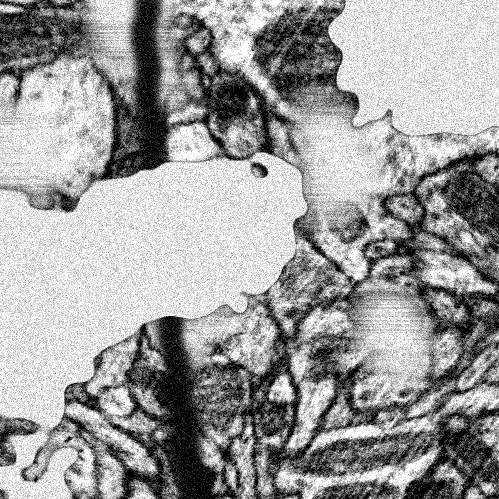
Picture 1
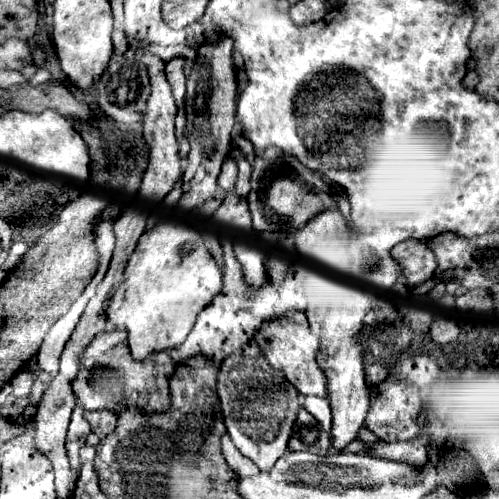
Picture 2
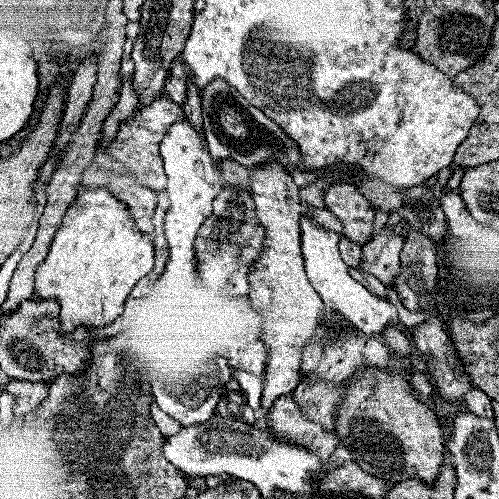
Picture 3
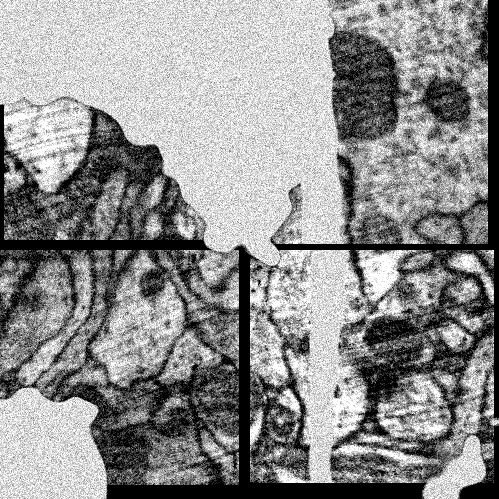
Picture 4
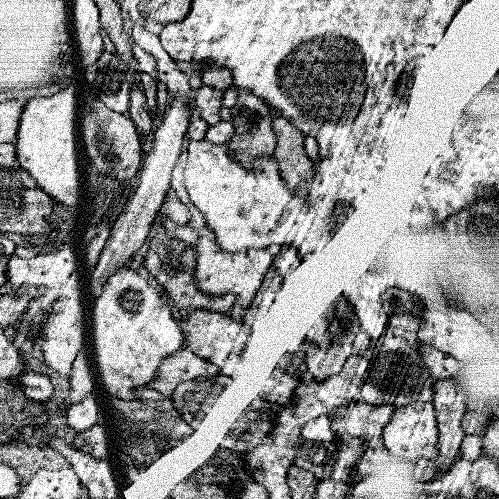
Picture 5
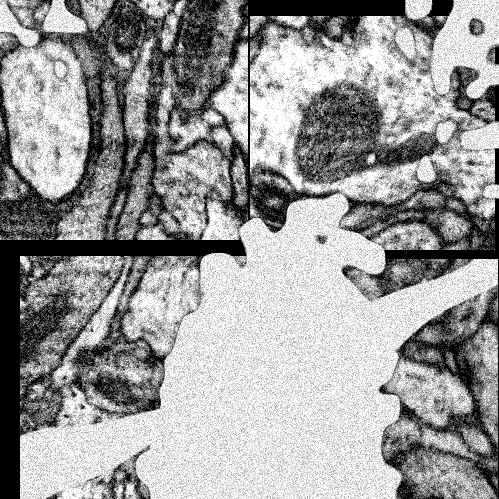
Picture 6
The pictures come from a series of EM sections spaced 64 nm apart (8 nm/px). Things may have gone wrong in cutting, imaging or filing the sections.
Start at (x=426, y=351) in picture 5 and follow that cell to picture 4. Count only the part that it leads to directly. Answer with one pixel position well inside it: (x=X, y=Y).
(x=454, y=336)

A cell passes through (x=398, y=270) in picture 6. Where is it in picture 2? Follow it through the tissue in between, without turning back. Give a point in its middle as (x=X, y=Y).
(x=419, y=263)

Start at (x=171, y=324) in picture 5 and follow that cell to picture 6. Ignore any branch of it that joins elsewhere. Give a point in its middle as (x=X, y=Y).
(x=171, y=305)

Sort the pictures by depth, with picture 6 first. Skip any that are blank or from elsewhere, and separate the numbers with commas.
6, 3, 2, 4, 1, 5

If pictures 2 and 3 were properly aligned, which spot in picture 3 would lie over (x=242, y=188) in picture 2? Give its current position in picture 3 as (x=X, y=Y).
(x=192, y=102)

